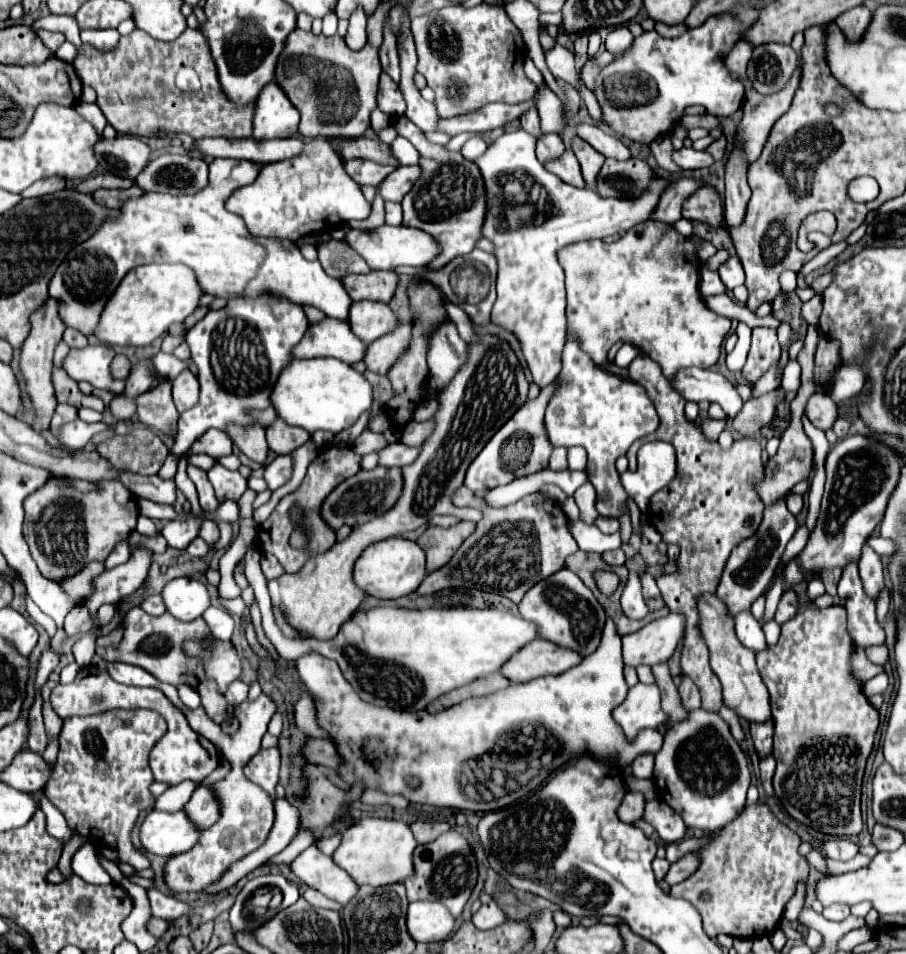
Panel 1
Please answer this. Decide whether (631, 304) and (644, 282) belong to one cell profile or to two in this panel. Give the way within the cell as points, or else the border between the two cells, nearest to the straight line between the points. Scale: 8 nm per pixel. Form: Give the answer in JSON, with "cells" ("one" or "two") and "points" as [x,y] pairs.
{"cells":"one","points":[[632,293]]}

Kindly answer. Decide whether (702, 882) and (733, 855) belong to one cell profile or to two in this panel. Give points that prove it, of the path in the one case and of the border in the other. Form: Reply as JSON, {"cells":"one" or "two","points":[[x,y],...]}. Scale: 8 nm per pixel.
{"cells":"one","points":[[733,874]]}

